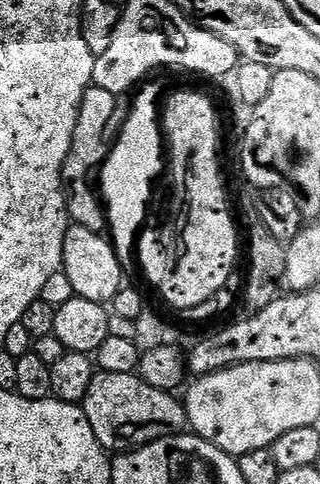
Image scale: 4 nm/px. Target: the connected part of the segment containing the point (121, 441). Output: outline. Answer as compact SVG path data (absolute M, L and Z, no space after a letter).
M100 370L94 376L94 380L90 380L90 392L86 392L82 405L86 420L90 420L90 428L94 428L94 436L101 447L108 452L127 452L159 438L185 433L188 426L188 413L184 411L183 401L176 397L175 393L150 388L150 384L146 384L146 380L142 380L139 373L123 374Z

